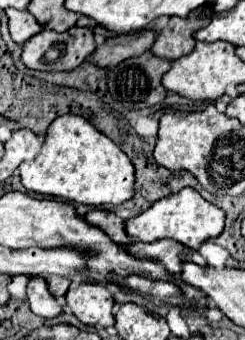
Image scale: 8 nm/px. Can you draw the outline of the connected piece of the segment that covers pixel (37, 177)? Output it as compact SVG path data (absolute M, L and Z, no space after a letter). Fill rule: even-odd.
M70 113L50 123L38 157L20 167L20 179L28 191L84 205L120 205L134 193L134 167L128 155L90 121Z

